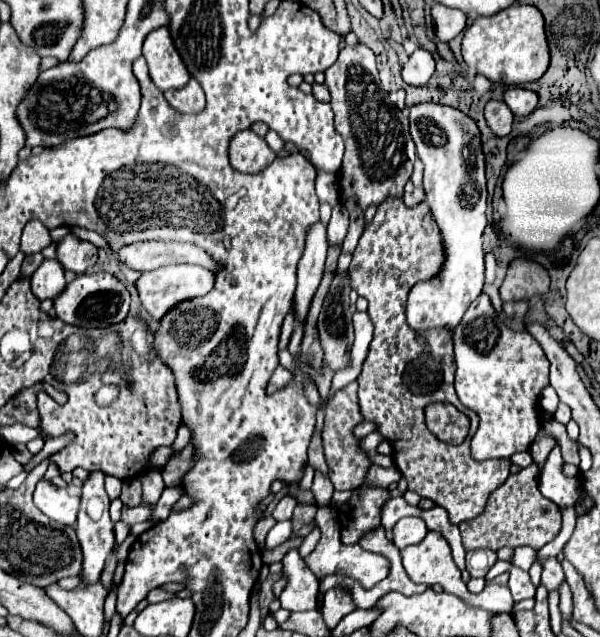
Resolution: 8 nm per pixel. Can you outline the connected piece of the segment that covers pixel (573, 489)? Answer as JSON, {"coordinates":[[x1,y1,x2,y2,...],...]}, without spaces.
{"coordinates":[[554,446,540,474,540,492,544,498,552,500,560,508,574,506,582,494,580,482,576,478,566,478,562,474,562,454,559,446]]}

